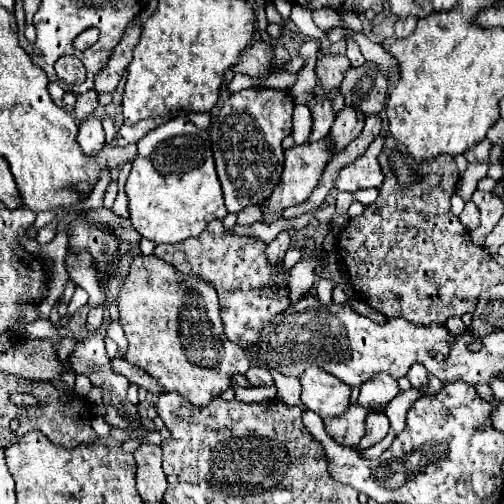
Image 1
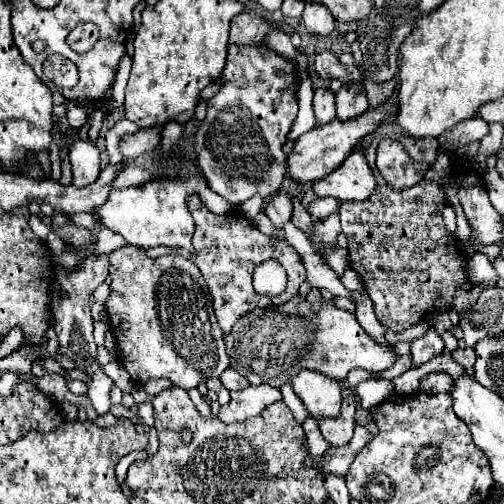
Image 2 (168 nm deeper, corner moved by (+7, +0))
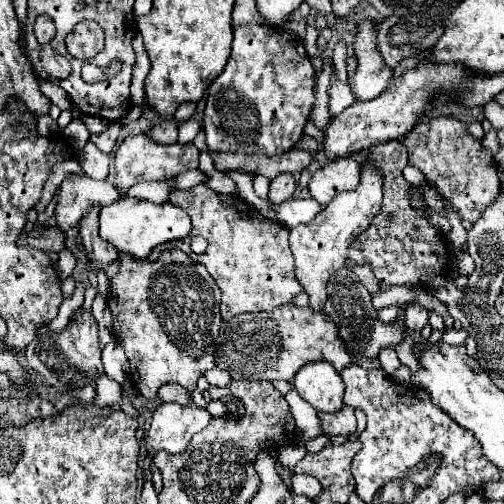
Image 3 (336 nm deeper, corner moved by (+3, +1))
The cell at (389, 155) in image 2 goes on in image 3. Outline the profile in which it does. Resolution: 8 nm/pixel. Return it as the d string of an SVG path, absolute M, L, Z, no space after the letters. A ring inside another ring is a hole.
M437 117L427 123L419 123L407 133L403 143L409 149L409 165L425 173L427 181L433 183L439 193L455 205L455 209L461 213L461 219L476 222L499 197L501 185L493 157L481 147L481 141L469 135L465 123L459 119Z

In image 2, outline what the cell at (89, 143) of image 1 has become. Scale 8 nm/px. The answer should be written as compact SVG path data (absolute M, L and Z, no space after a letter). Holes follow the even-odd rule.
M77 140L69 148L69 160L71 160L71 170L73 170L73 180L71 184L77 188L85 188L93 184L99 176L99 150L93 142L89 140Z

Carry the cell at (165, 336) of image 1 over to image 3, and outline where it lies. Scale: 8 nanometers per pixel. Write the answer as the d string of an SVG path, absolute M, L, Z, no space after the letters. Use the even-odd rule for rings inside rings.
M181 249L161 251L157 261L119 257L119 271L111 279L107 299L113 315L111 331L129 357L129 379L145 399L155 399L163 383L179 383L191 393L197 379L217 365L219 301L221 291L215 279Z

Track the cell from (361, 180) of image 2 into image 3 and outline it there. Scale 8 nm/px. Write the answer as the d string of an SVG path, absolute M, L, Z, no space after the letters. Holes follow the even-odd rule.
M341 157L329 161L313 173L309 181L309 193L321 205L329 205L337 193L351 191L361 183L361 163L353 157Z

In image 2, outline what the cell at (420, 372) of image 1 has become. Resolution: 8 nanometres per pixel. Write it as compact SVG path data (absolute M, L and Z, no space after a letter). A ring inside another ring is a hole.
M433 328L427 330L427 334L423 334L421 338L417 338L411 344L411 360L417 366L425 364L427 360L431 360L433 356L437 356L441 352L443 352L443 340L441 340L441 336Z

